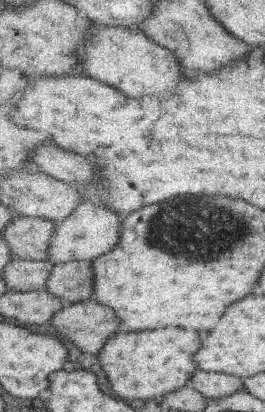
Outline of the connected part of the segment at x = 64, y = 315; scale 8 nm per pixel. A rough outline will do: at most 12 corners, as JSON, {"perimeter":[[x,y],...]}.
{"perimeter":[[91,300],[64,305],[50,325],[79,350],[98,353],[122,322]]}

